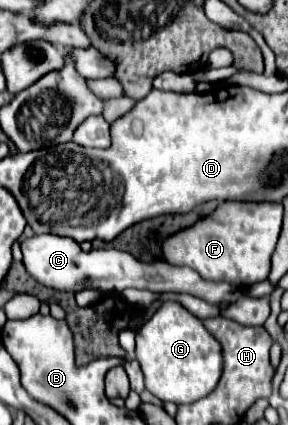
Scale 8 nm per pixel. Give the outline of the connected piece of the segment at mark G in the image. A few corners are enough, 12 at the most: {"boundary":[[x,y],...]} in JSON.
{"boundary":[[165,301],[135,337],[145,387],[193,403],[222,375],[201,319]]}

